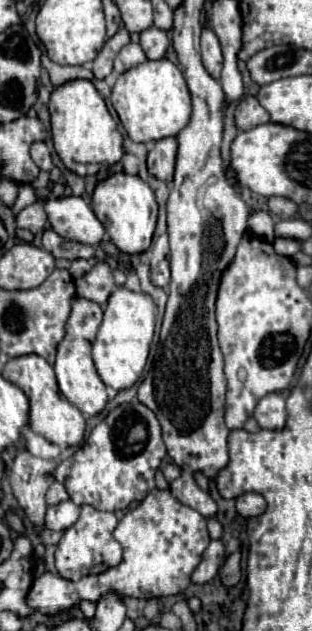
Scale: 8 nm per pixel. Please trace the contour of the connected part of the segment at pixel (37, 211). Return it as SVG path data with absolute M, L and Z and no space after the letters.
M40 203L24 207L16 217L16 225L22 229L28 229L32 233L42 233L48 225L48 217L46 217L44 207Z

